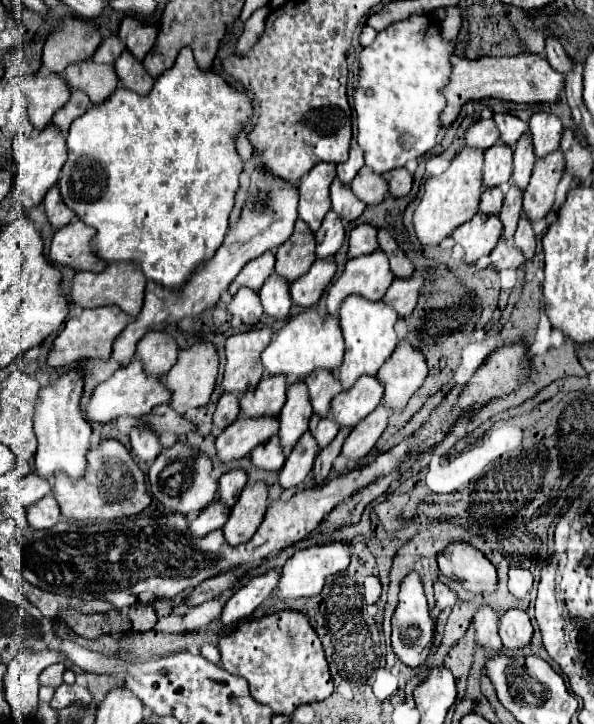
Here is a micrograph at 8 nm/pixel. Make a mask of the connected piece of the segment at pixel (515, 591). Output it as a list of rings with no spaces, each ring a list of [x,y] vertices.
[[[512,568],[512,570],[508,572],[508,576],[510,576],[510,578],[508,578],[508,588],[510,588],[512,596],[524,598],[524,596],[530,592],[532,584],[534,584],[532,574],[530,574],[528,570],[522,570],[522,568]]]

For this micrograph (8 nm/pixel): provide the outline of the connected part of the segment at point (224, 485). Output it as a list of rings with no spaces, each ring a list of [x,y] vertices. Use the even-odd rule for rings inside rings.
[[[230,470],[222,474],[218,480],[218,502],[232,508],[246,484],[246,472],[244,470]]]

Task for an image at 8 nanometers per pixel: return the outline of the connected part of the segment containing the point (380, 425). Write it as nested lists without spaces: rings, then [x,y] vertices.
[[[378,406],[372,414],[368,414],[366,420],[362,420],[346,438],[346,442],[342,444],[342,454],[348,460],[362,460],[364,456],[368,456],[368,452],[374,448],[374,444],[378,442],[378,438],[382,436],[386,424],[388,424],[388,408],[386,406]]]

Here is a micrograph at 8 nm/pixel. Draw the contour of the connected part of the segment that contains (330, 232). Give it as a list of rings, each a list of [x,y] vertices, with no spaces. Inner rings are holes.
[[[334,212],[324,216],[320,230],[316,232],[316,258],[326,260],[334,256],[344,242],[344,226]]]

